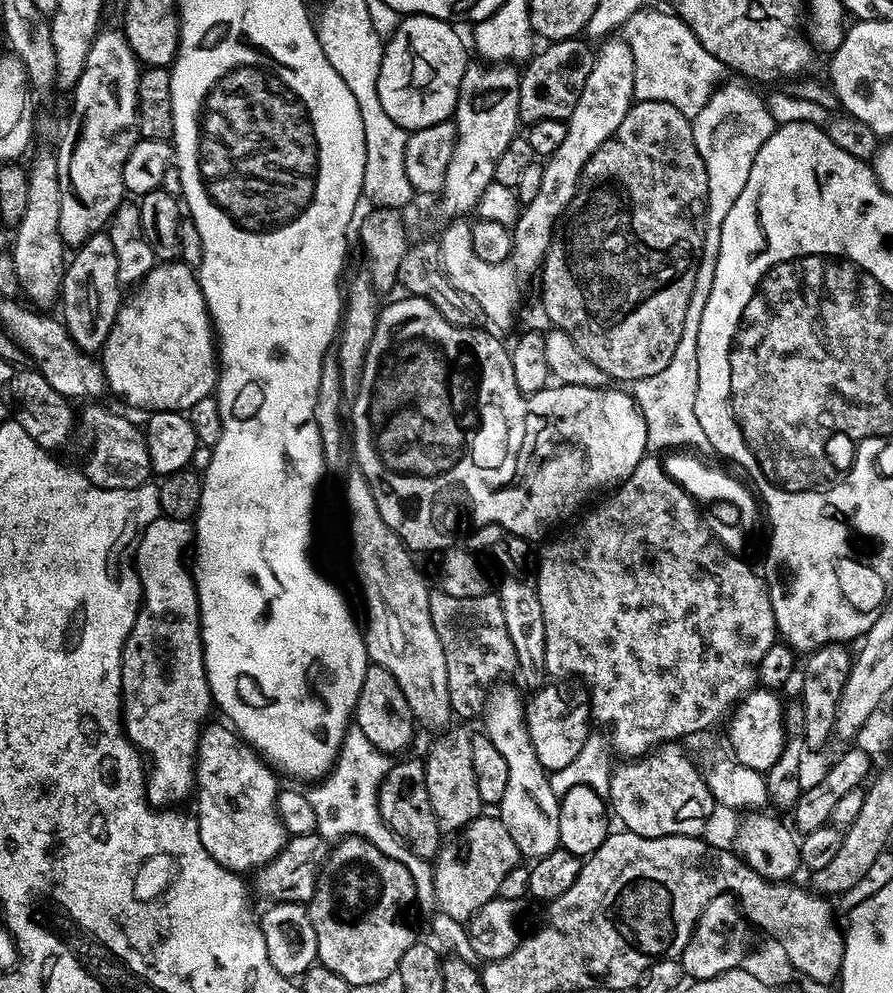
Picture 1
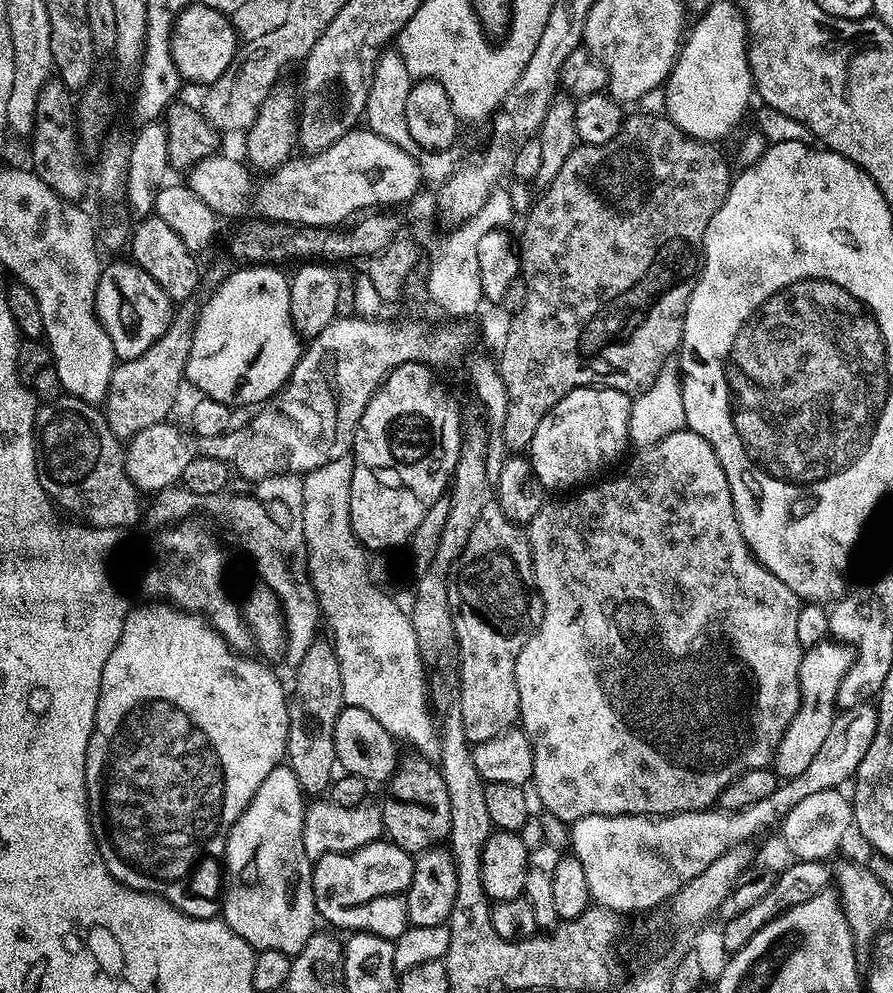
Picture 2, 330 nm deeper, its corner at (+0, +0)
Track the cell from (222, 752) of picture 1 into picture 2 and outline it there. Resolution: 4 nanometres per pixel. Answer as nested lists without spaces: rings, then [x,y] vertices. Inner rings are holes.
[[[277,766],[266,774],[254,798],[244,807],[243,814],[228,831],[228,845],[224,851],[226,887],[222,897],[222,919],[252,945],[253,949],[278,950],[295,954],[302,951],[312,934],[317,931],[316,907],[318,901],[312,889],[313,861],[304,849],[304,809],[306,794],[294,770]]]

